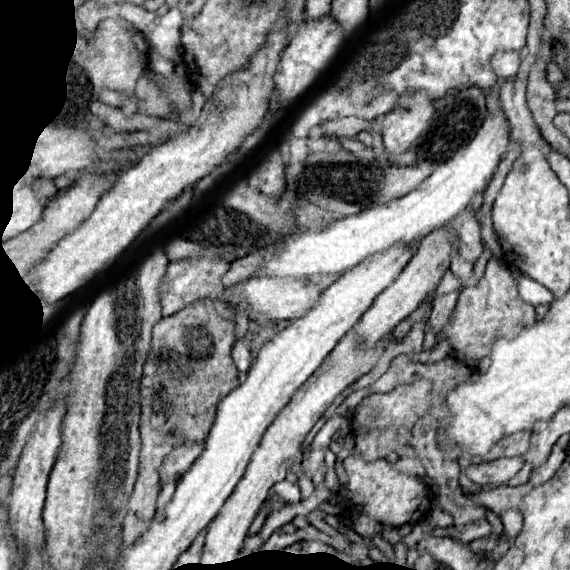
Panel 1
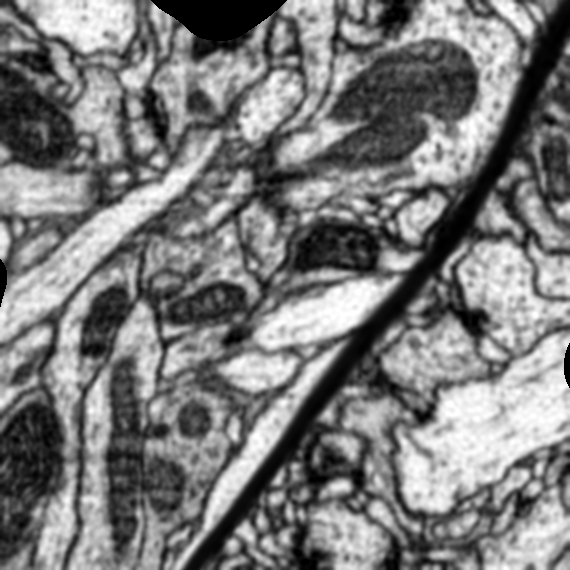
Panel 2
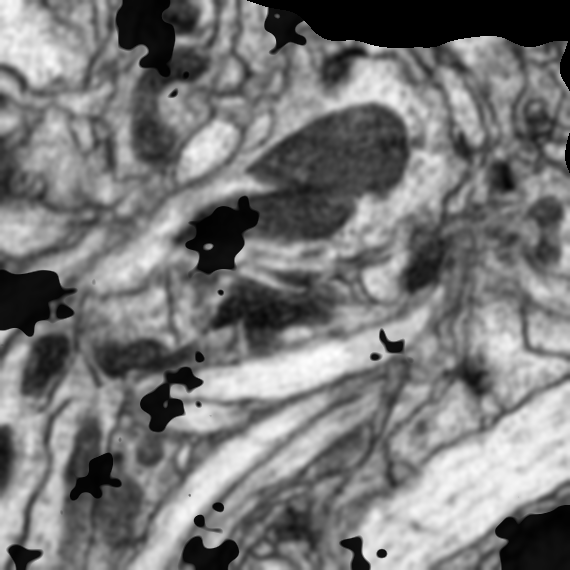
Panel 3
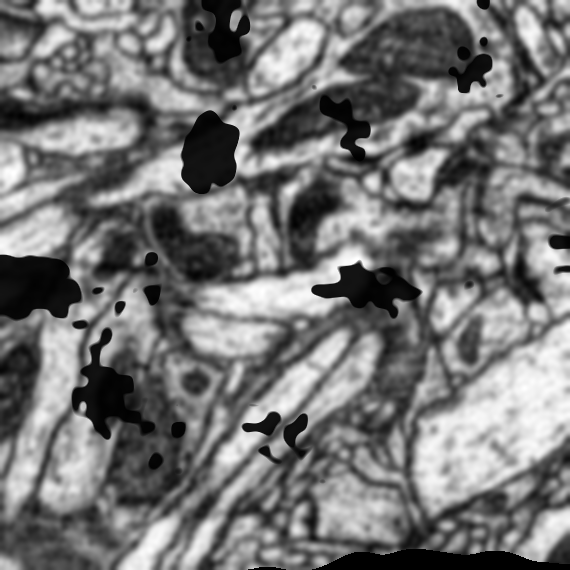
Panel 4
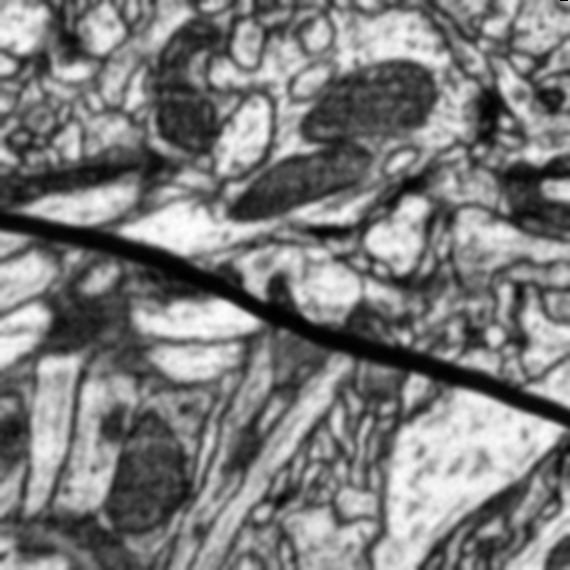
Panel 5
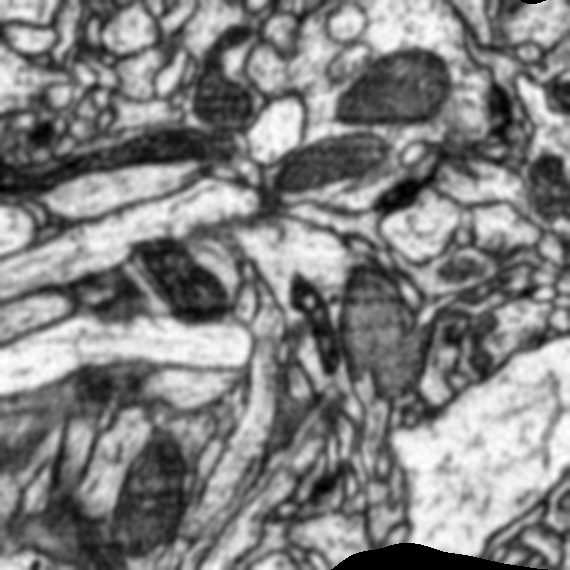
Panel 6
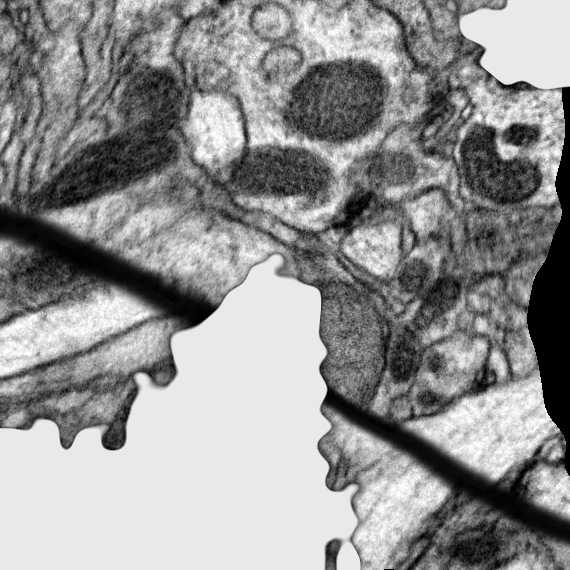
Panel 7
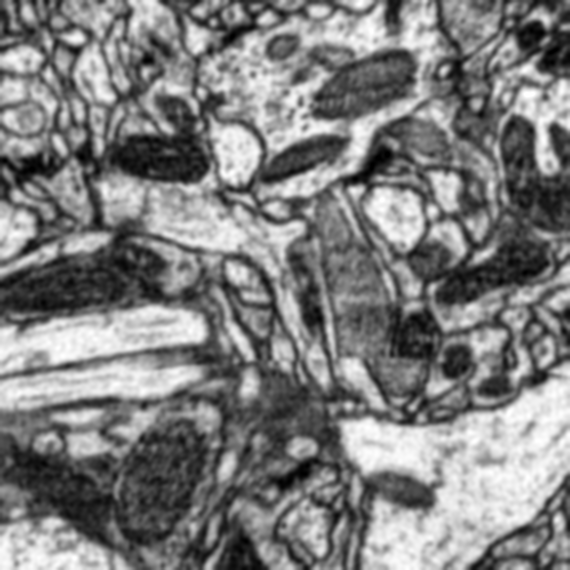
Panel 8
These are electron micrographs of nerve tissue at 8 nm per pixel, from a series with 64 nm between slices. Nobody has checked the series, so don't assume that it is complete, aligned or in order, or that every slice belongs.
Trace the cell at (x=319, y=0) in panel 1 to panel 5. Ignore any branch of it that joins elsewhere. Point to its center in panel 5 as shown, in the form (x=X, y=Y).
(x=246, y=42)

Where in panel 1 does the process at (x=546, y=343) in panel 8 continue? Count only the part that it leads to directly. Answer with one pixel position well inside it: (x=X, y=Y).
(x=534, y=222)

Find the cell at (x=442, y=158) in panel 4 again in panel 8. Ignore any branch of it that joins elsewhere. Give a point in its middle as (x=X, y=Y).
(x=396, y=210)

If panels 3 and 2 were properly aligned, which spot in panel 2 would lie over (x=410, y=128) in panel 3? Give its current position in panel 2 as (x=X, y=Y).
(x=475, y=60)

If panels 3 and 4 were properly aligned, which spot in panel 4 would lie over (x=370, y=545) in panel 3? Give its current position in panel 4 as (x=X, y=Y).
(x=445, y=454)

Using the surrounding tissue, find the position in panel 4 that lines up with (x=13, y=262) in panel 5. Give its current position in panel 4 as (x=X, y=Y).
(x=19, y=227)

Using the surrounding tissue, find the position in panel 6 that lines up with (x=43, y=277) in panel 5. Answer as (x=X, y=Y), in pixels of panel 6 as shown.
(x=70, y=300)

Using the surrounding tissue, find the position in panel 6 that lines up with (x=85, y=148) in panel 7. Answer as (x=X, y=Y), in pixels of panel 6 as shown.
(x=165, y=124)

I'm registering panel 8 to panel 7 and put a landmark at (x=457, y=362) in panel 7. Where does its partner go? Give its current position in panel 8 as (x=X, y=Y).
(x=475, y=349)

